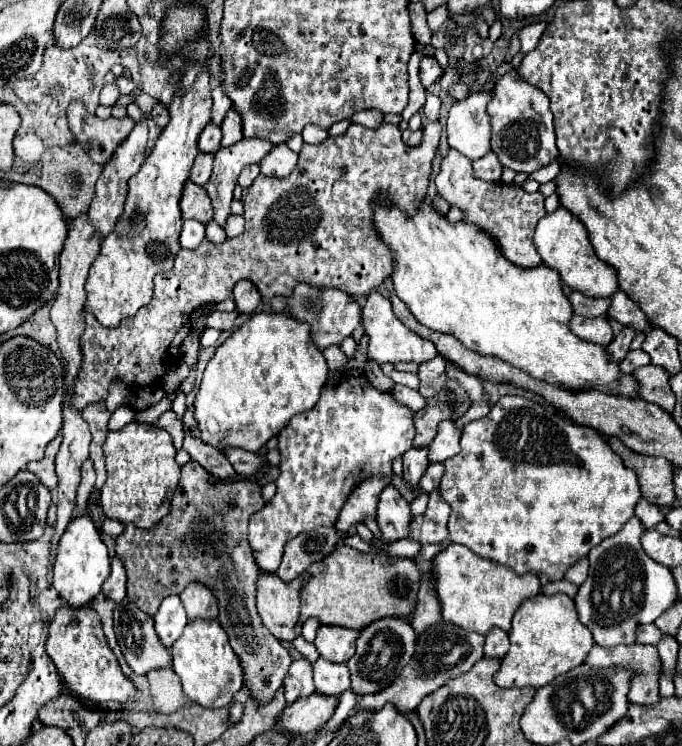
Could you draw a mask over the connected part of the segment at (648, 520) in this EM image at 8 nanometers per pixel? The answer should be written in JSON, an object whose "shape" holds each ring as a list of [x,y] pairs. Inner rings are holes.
{"shape":[[[641,499],[641,501],[637,503],[635,515],[641,519],[641,523],[643,523],[647,529],[649,529],[649,527],[655,527],[659,521],[665,519],[665,517],[661,515],[661,511],[659,511],[655,505],[651,505],[649,501],[645,501],[645,499]]]}

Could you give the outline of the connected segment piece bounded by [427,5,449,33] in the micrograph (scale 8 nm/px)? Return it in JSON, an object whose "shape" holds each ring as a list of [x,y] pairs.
{"shape":[[[441,5],[441,7],[437,7],[433,13],[429,13],[427,15],[427,21],[429,21],[429,29],[435,33],[435,31],[439,31],[439,27],[447,21],[447,17],[449,17],[449,13],[447,13],[447,7],[445,5]]]}

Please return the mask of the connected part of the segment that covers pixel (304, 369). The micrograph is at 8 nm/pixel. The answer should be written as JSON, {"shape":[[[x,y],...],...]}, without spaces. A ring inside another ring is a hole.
{"shape":[[[255,313],[251,315],[229,339],[217,349],[213,359],[203,371],[201,387],[195,397],[195,419],[201,429],[201,441],[211,447],[241,447],[247,451],[261,451],[263,445],[275,437],[293,415],[313,409],[321,397],[321,389],[327,381],[327,365],[323,353],[317,349],[309,325],[289,315],[279,313]]]}

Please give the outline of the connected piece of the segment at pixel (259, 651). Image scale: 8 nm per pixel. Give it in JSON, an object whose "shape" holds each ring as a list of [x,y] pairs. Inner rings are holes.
{"shape":[[[189,461],[185,467],[181,467],[181,481],[179,481],[179,487],[175,489],[169,513],[153,529],[139,529],[135,525],[125,525],[125,531],[117,537],[115,553],[127,571],[129,599],[149,615],[157,613],[165,597],[181,595],[181,591],[189,583],[197,581],[201,585],[207,585],[207,589],[213,591],[219,603],[217,621],[227,631],[231,647],[241,659],[245,687],[251,689],[251,693],[257,699],[267,701],[281,687],[283,677],[287,675],[287,669],[291,665],[291,657],[289,657],[289,651],[281,645],[281,641],[277,641],[267,631],[267,627],[263,625],[255,609],[255,581],[257,581],[259,569],[257,569],[257,561],[253,561],[253,551],[249,549],[247,523],[249,523],[249,517],[265,505],[265,501],[261,499],[261,491],[257,501],[257,491],[259,491],[259,485],[255,479],[217,481],[209,473],[205,473],[201,465],[197,465],[195,461]]]}

